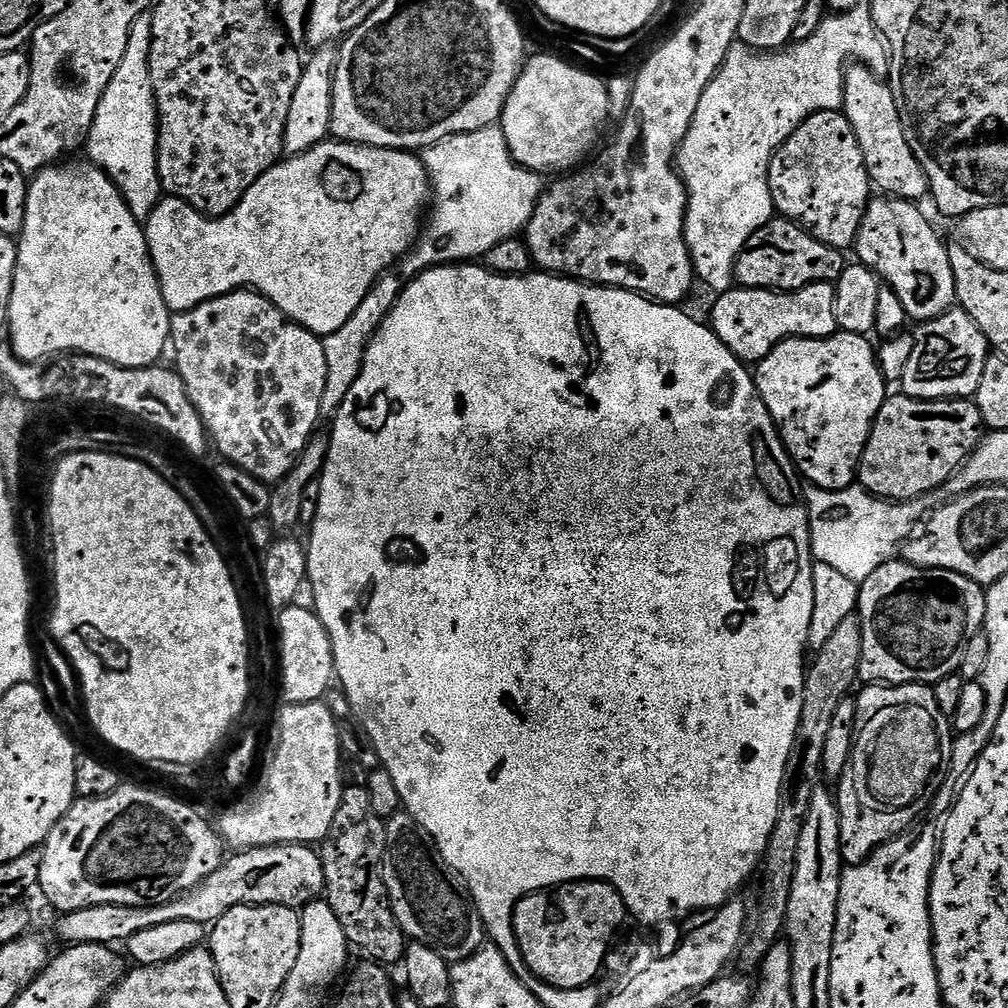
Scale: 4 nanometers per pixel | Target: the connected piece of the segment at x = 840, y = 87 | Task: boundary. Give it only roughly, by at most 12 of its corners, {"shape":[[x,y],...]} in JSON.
{"shape":[[872,9],[806,42],[737,42],[676,154],[696,280],[736,284],[773,219],[774,154],[844,107],[853,61],[887,77]]}

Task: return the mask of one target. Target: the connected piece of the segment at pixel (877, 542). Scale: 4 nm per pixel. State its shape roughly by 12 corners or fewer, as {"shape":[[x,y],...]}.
{"shape":[[808,486],[813,561],[857,582],[893,559],[927,499]]}

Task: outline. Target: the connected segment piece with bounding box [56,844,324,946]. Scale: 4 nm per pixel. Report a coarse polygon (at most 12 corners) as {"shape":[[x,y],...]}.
{"shape":[[271,844],[229,855],[153,908],[65,912],[65,945],[123,945],[162,922],[211,926],[240,904],[303,909],[324,892],[319,851]]}

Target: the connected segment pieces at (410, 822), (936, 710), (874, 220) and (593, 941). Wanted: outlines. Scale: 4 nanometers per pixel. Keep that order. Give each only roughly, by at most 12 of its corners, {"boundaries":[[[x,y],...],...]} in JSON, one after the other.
{"boundaries":[[[406,811],[384,885],[409,941],[449,965],[486,943],[468,883]],[[926,684],[856,701],[840,853],[907,833],[952,771]],[[869,199],[855,259],[923,322],[956,304],[936,228],[911,200]],[[606,878],[508,908],[508,940],[554,990],[597,983],[623,926]]]}

